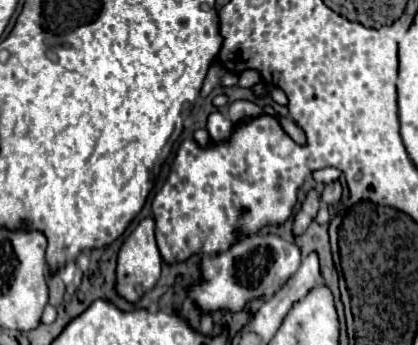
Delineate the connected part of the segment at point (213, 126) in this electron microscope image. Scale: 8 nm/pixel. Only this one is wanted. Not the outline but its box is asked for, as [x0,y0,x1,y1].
[206,112,232,140]

